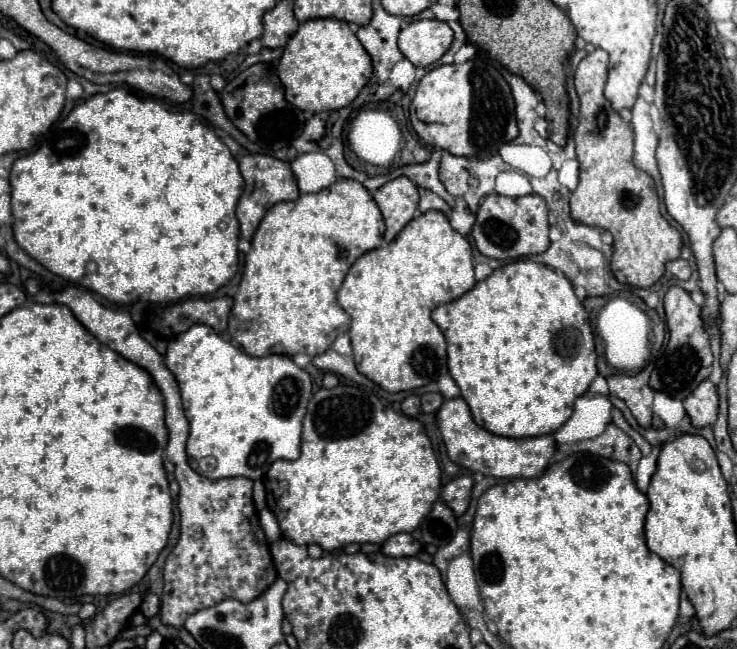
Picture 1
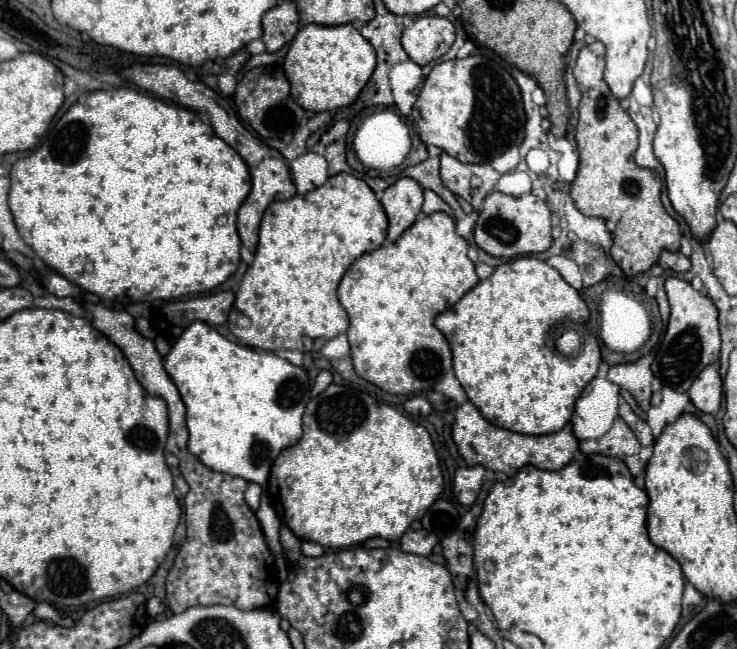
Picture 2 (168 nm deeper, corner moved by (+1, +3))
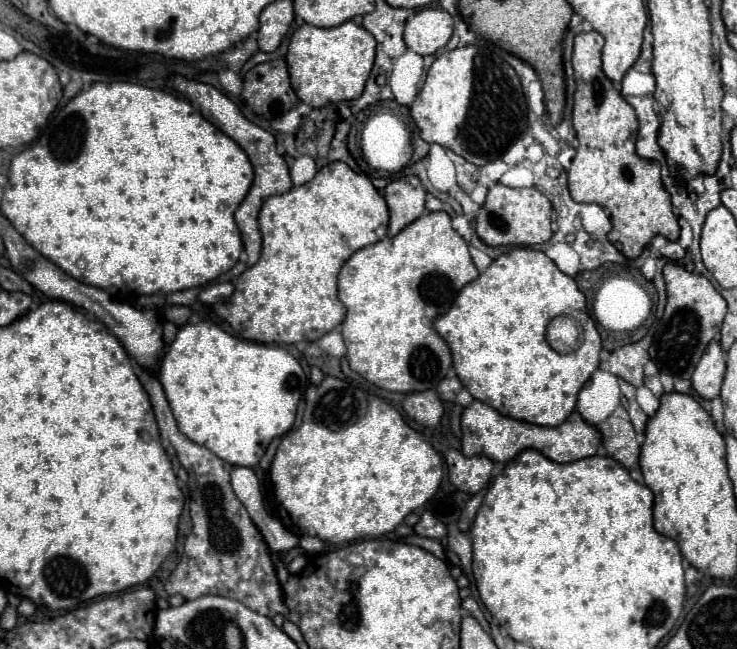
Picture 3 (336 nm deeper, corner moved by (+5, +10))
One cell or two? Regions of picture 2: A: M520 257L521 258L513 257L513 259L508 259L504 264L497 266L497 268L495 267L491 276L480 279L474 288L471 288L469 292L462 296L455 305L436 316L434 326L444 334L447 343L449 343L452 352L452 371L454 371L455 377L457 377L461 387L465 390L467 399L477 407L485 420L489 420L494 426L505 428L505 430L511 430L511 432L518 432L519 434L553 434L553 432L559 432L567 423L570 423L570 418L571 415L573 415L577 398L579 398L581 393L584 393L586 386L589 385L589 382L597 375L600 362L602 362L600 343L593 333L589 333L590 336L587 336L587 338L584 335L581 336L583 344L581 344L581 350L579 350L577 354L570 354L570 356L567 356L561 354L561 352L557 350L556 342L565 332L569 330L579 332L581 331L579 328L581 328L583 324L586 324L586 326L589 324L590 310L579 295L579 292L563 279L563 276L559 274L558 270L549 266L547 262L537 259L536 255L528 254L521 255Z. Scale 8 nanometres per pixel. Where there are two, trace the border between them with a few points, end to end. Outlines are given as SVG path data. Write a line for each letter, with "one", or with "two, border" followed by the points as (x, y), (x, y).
A: one

